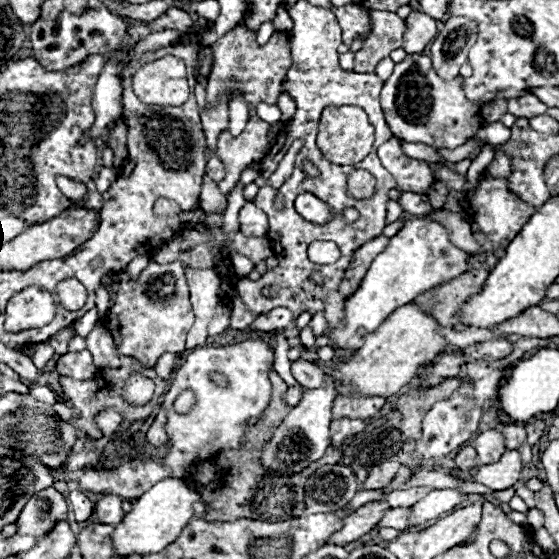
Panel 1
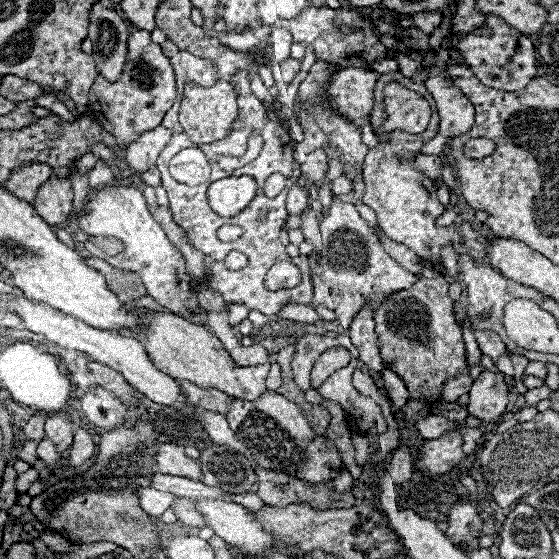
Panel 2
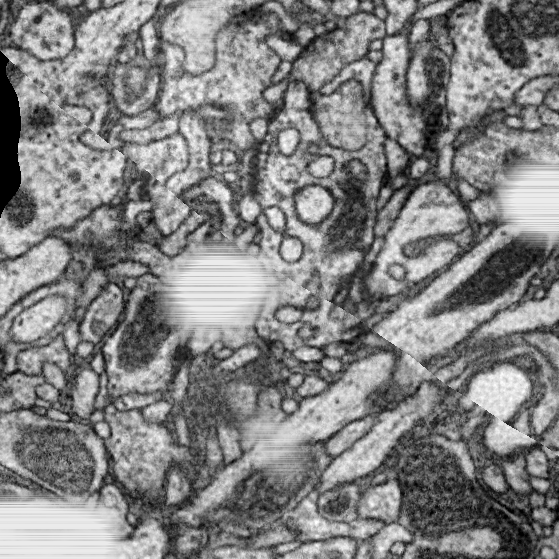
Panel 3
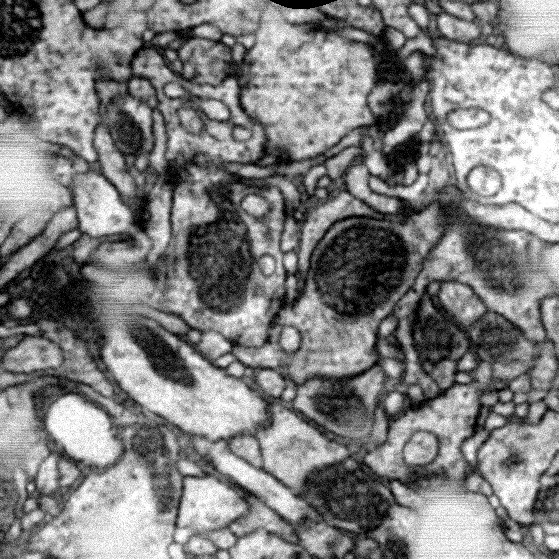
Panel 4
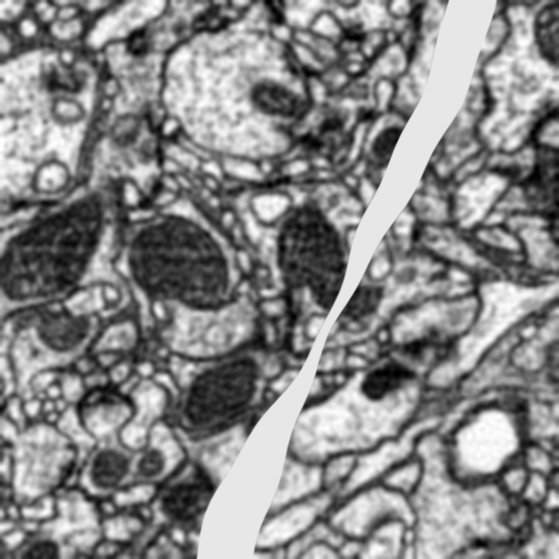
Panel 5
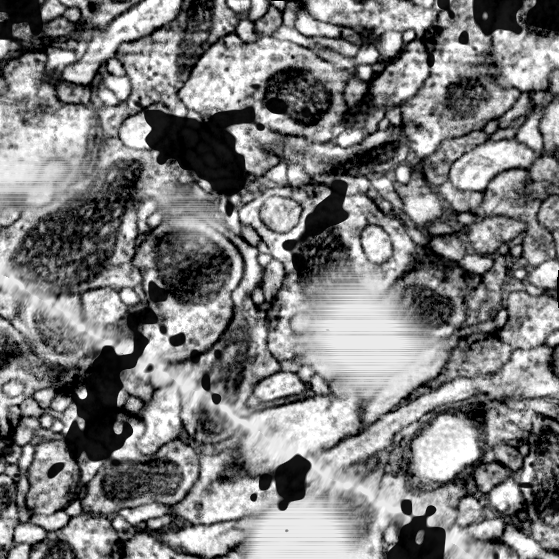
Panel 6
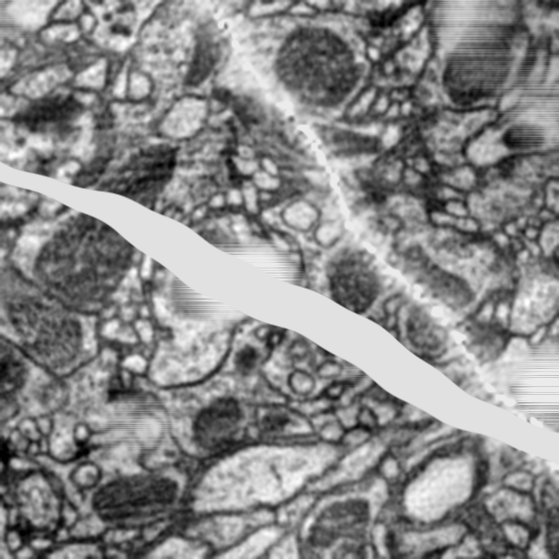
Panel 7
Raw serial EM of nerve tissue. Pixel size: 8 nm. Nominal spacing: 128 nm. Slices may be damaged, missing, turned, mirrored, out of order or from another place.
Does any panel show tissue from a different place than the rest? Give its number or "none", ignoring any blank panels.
none

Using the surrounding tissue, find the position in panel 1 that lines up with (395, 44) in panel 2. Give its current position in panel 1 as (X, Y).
(167, 25)

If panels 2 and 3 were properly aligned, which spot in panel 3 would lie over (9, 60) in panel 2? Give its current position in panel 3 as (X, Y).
(531, 68)

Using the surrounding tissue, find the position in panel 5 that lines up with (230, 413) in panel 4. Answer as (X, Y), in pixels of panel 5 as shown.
(349, 414)

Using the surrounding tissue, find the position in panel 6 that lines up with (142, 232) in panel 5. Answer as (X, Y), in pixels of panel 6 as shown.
(156, 230)

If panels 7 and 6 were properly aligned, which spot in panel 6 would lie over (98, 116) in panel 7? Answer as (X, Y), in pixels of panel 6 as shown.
(76, 115)

